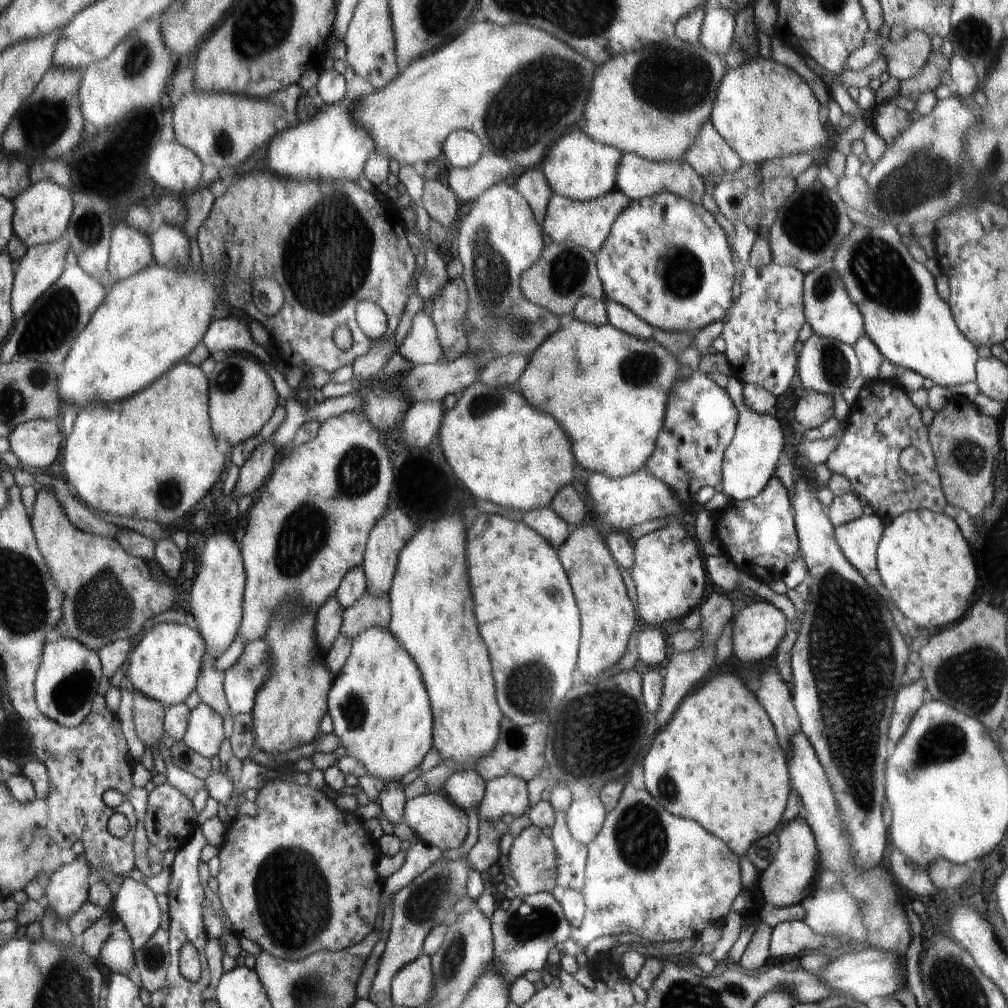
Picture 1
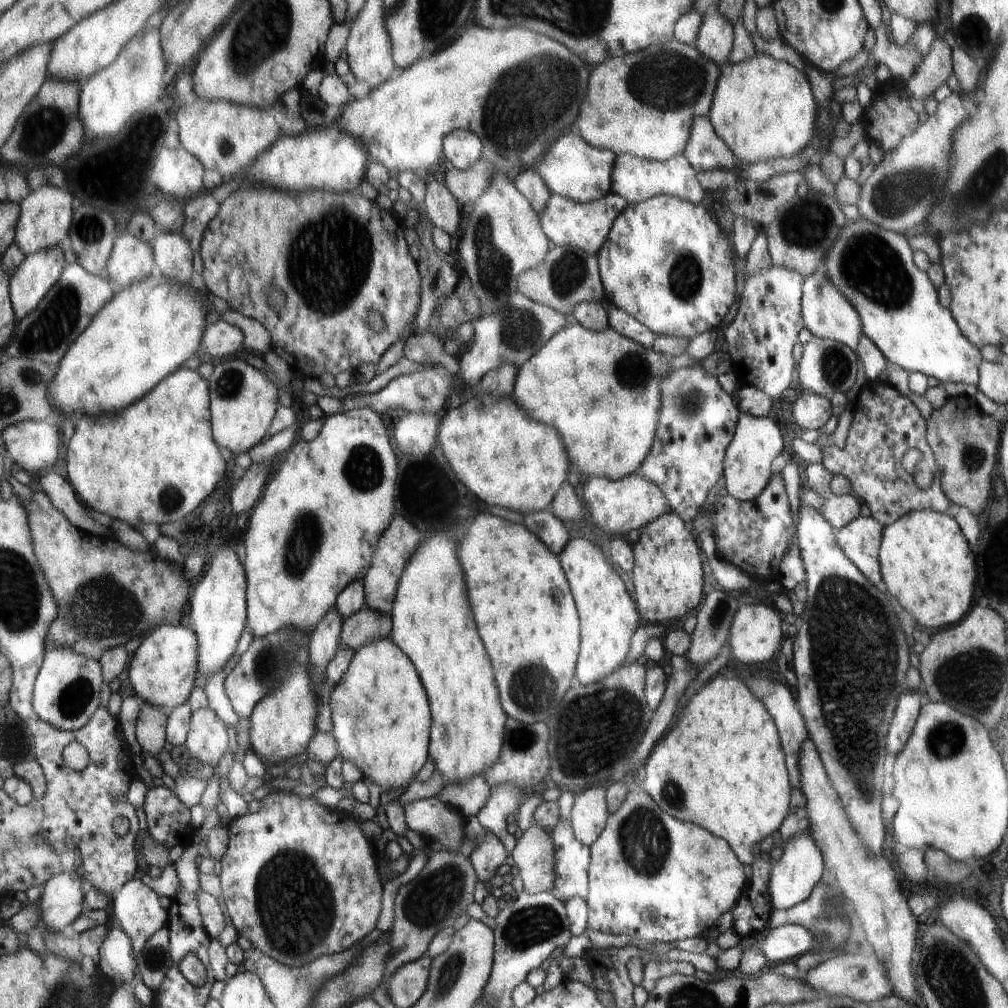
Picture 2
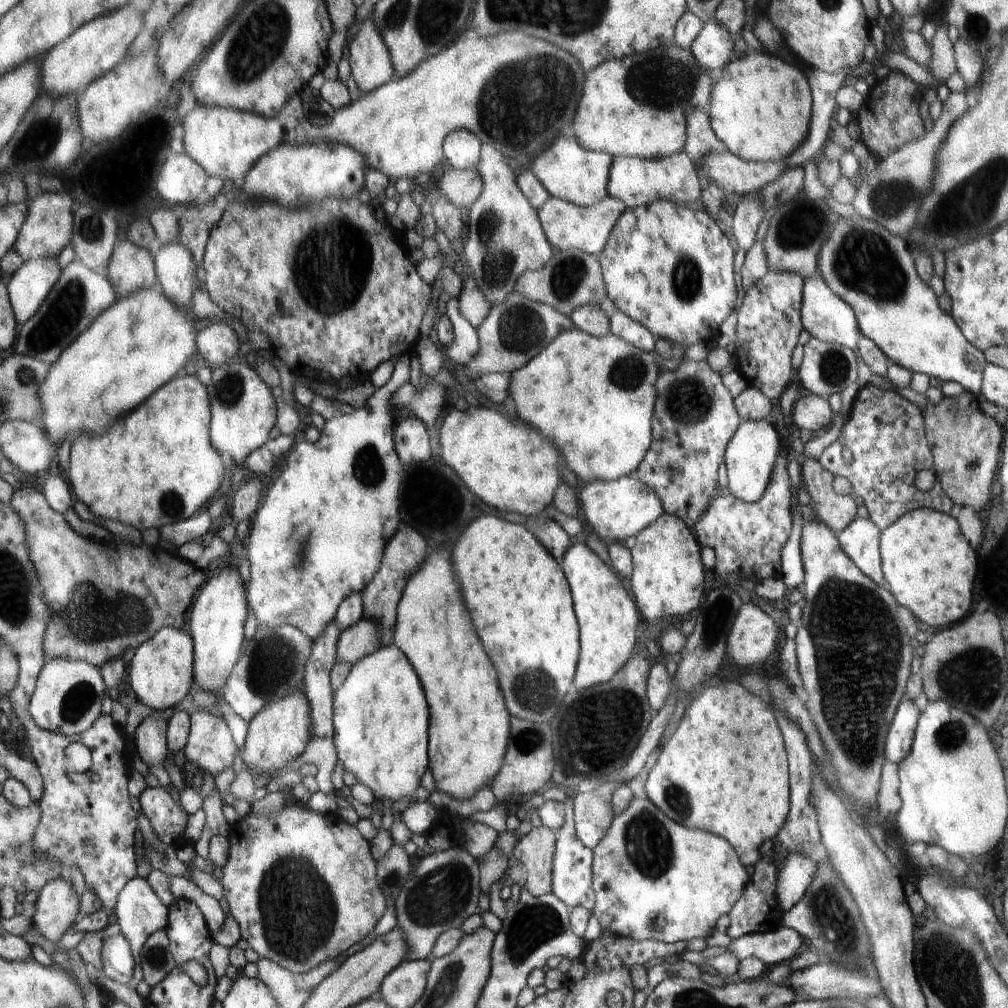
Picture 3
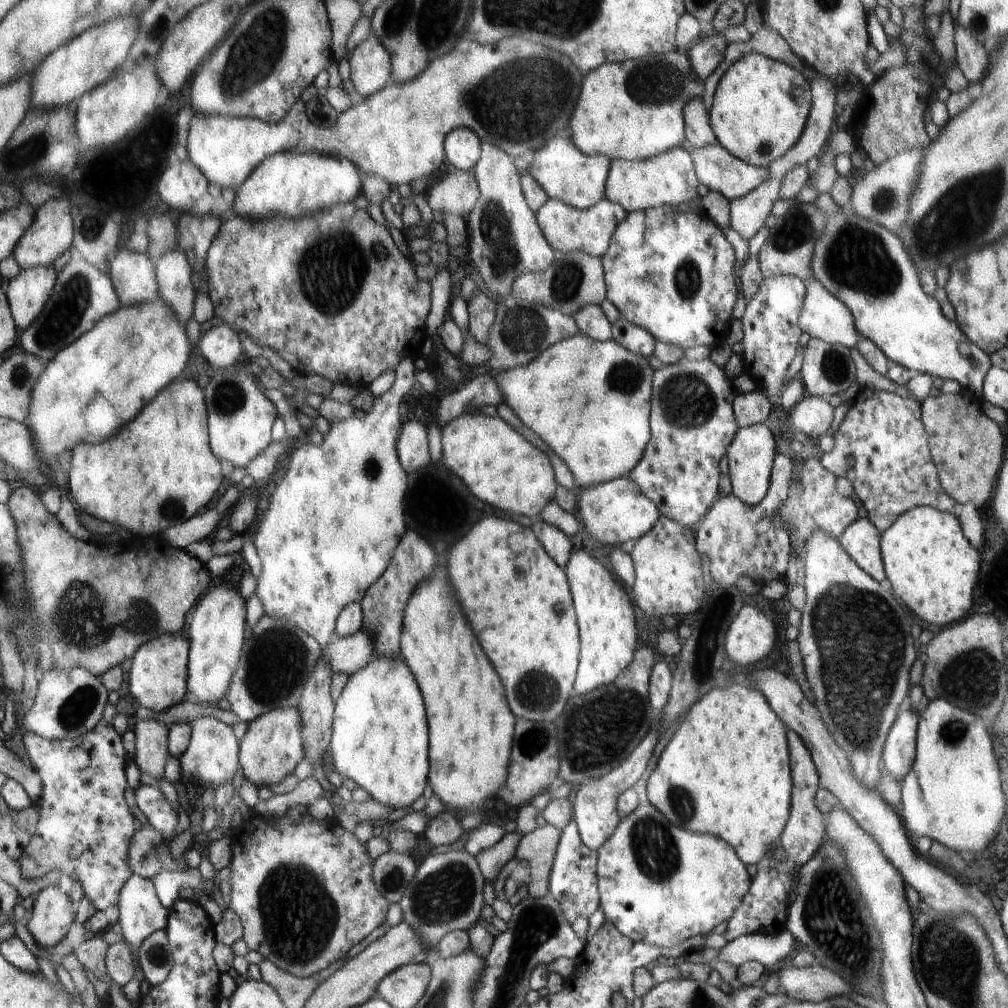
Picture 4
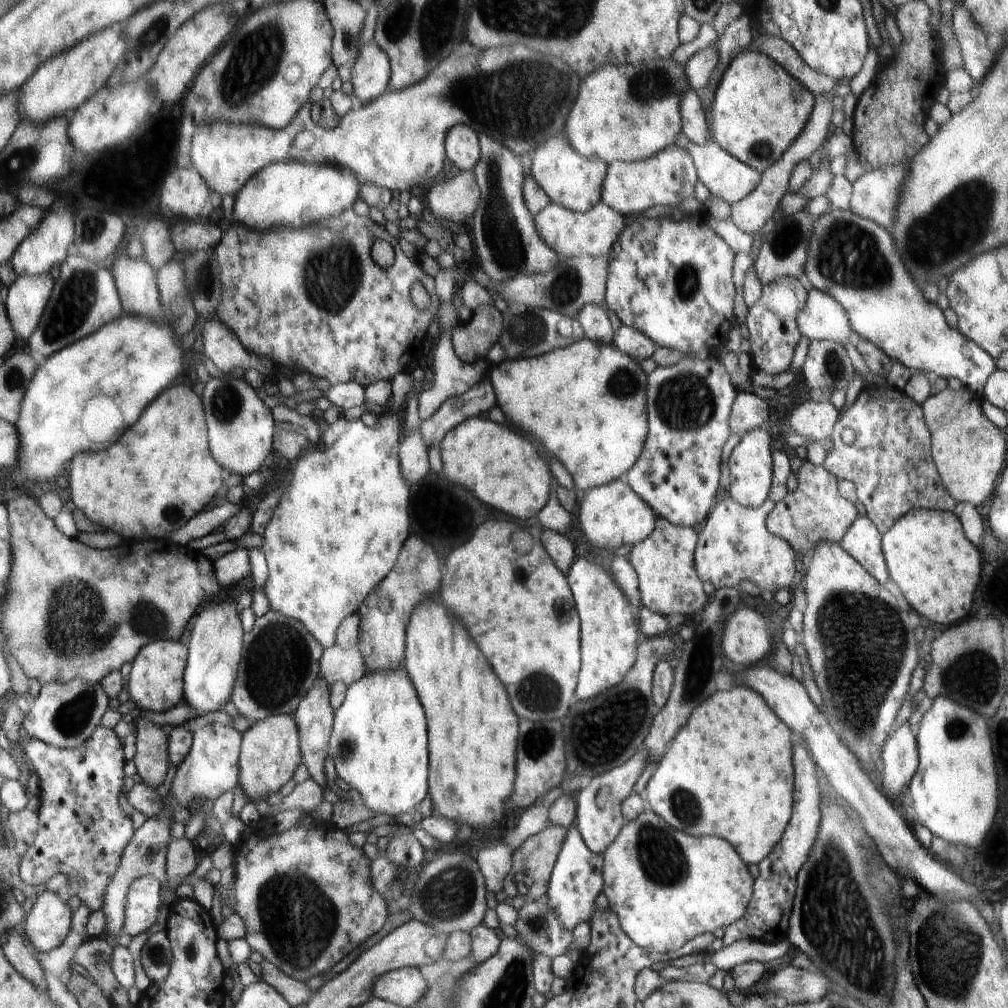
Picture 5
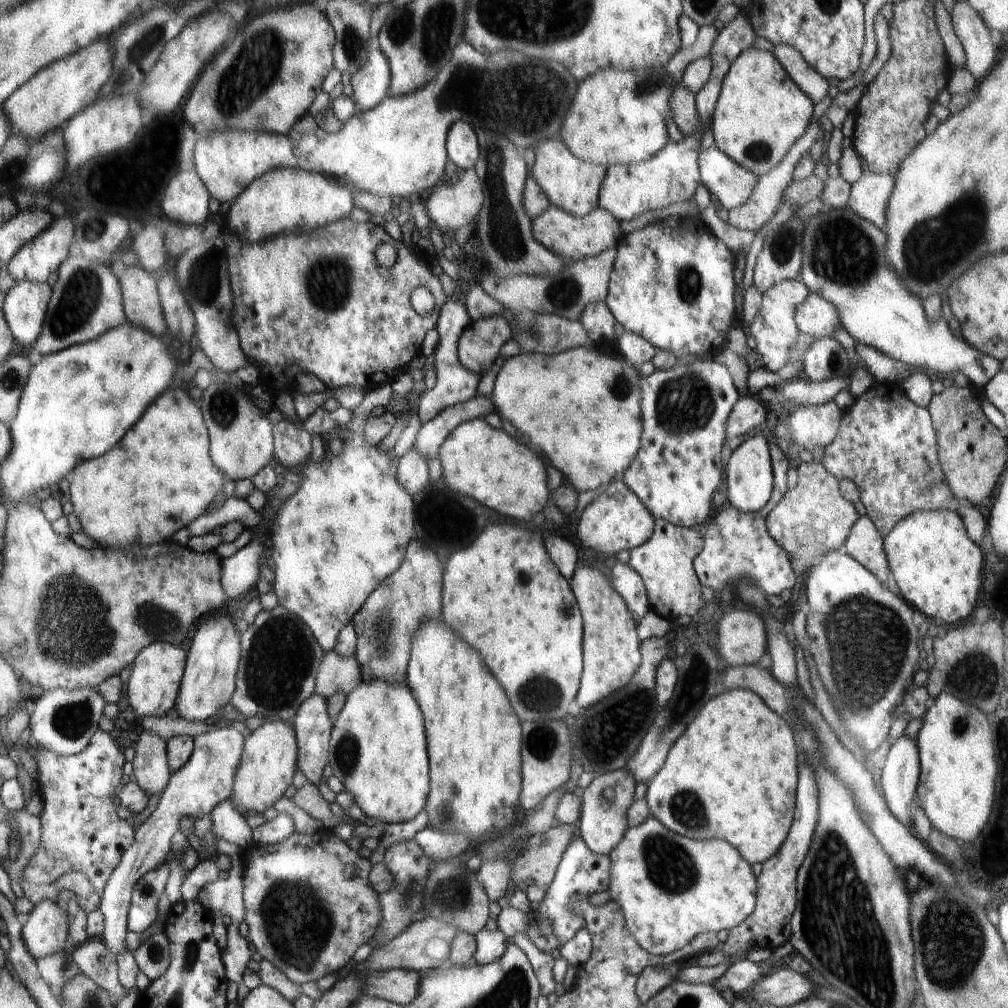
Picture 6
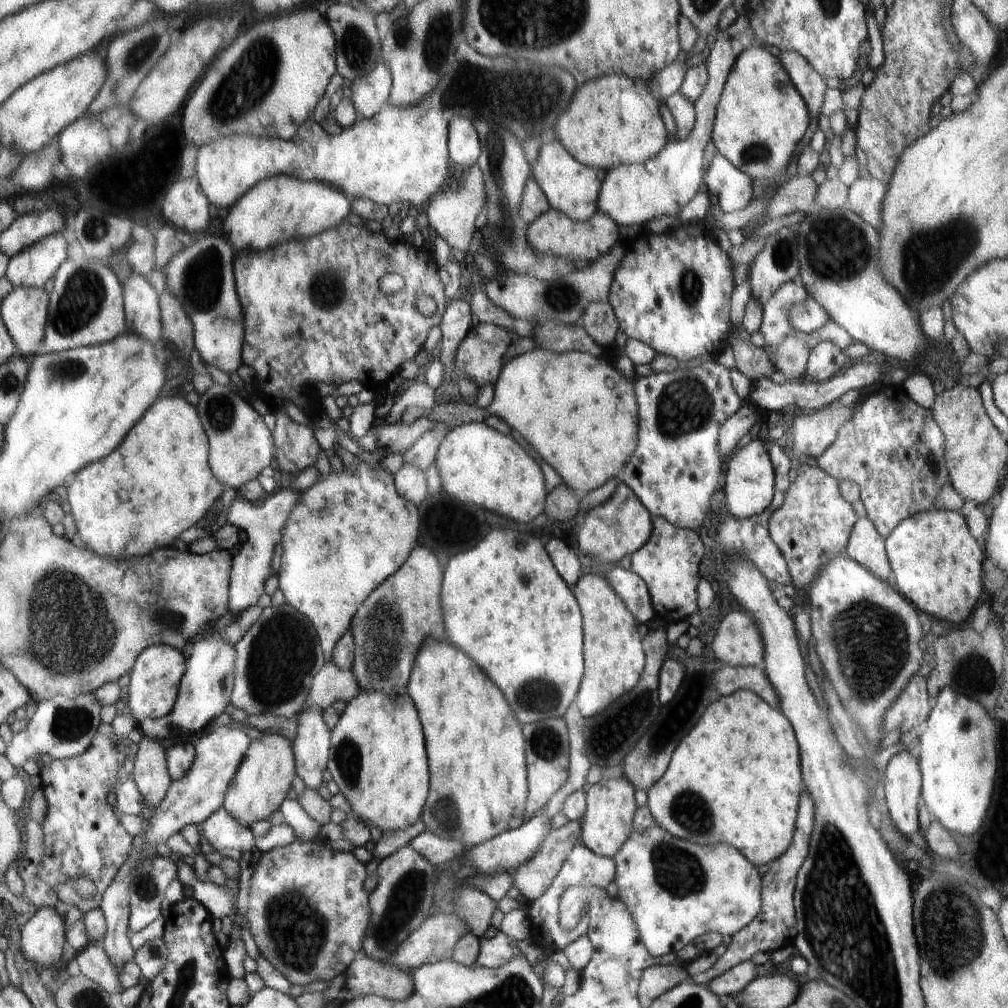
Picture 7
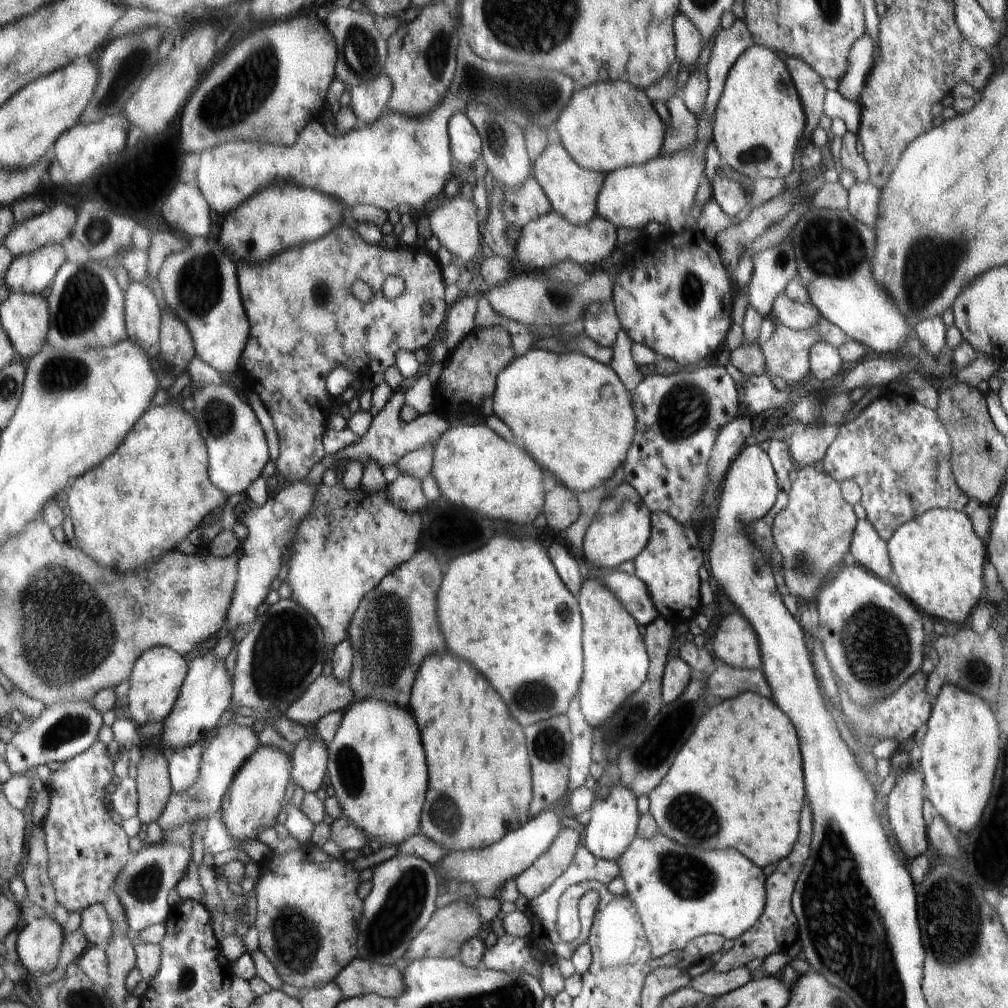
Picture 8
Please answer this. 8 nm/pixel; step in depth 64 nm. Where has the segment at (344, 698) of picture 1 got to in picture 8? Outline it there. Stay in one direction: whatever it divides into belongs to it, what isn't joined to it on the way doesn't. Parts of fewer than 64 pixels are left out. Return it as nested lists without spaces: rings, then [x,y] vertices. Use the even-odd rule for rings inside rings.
[[[355,699],[345,712],[334,739],[328,743],[327,774],[344,816],[368,834],[371,846],[399,846],[420,833],[420,812],[428,790],[428,772],[420,732],[414,718],[386,700]]]

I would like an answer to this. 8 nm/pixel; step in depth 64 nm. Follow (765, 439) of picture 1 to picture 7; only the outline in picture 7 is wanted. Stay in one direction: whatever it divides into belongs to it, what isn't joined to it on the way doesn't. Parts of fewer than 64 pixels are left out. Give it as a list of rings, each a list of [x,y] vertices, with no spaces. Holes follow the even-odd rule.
[[[755,433],[753,440],[749,440],[749,444],[735,451],[732,457],[728,458],[726,461],[728,470],[726,470],[726,476],[724,476],[725,484],[723,488],[725,493],[724,506],[728,514],[732,514],[738,520],[744,520],[744,518],[757,516],[770,509],[774,497],[774,480],[777,480],[777,478],[774,478],[776,470],[772,468],[773,462],[770,462],[771,459],[769,452],[766,452],[764,444]]]

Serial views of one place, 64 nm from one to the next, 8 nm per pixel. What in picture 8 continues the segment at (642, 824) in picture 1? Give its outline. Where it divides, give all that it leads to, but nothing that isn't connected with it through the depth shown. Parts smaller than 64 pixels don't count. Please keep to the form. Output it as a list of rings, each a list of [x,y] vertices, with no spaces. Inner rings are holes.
[[[656,832],[654,838],[635,839],[629,851],[616,860],[624,880],[626,896],[637,906],[638,916],[645,926],[654,957],[662,957],[678,950],[684,950],[690,940],[701,935],[716,934],[726,939],[738,939],[754,927],[765,913],[768,903],[766,878],[760,867],[754,866],[748,857],[740,856],[736,850],[710,850],[704,852],[698,846],[685,846]]]

